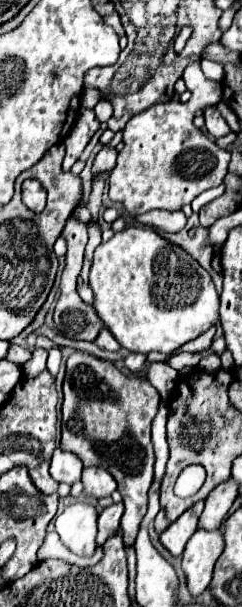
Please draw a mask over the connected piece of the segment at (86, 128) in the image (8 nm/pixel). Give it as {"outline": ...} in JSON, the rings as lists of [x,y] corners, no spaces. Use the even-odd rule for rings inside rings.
{"outline":[[[81,109],[79,113],[81,115],[77,117],[71,133],[65,139],[65,147],[67,147],[65,161],[63,161],[65,171],[69,171],[73,167],[73,163],[79,159],[79,155],[83,153],[85,145],[89,143],[89,139],[99,129],[99,121],[97,121],[97,117],[95,117],[95,113],[91,109]]]}

